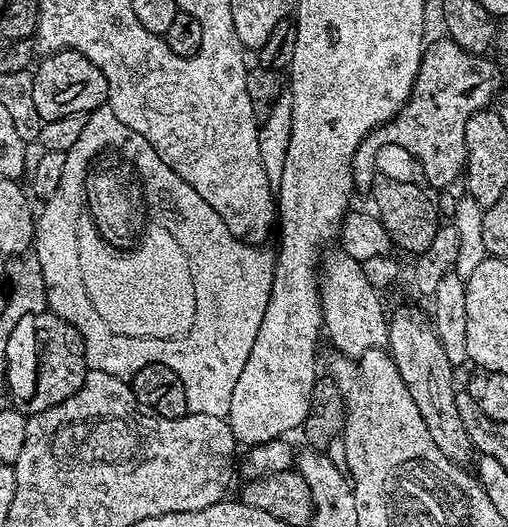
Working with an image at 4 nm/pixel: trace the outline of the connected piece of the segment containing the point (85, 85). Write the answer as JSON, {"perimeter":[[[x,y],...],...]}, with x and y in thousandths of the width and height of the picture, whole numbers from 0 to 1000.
{"perimeter":[[[120,93],[83,106],[71,118],[63,142],[69,211],[77,211],[83,231],[124,226],[128,218],[173,218],[213,194],[215,167],[203,135],[195,135],[195,127],[187,127],[171,104],[156,104],[156,97],[146,93]]]}

